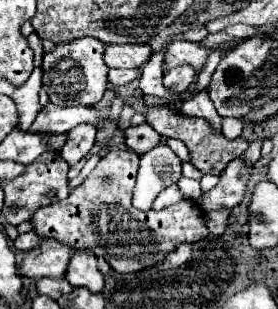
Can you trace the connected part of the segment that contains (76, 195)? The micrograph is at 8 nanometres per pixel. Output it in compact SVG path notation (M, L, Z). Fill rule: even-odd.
M113 149L89 177L69 193L67 199L41 207L31 223L43 239L59 239L75 249L83 249L95 257L103 257L113 271L137 271L139 255L167 255L181 243L195 243L209 237L205 215L195 201L179 201L161 211L139 211L131 205L139 167L139 155L131 149Z

